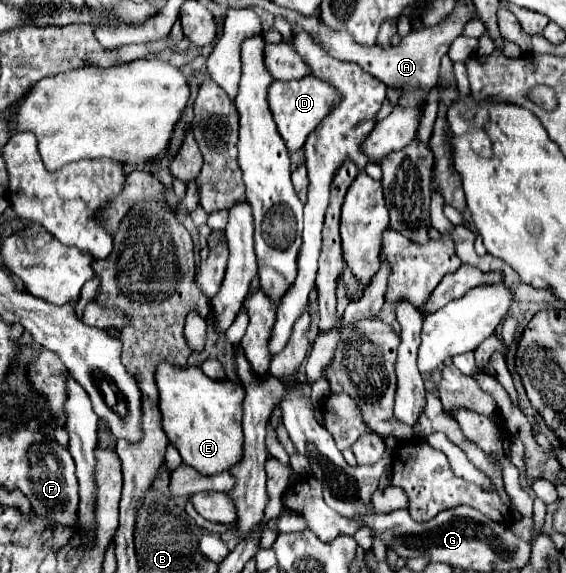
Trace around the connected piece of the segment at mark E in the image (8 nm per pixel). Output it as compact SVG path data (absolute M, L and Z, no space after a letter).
M161 360L155 372L159 388L159 410L163 416L163 430L169 442L179 450L183 464L193 466L205 476L229 470L243 452L243 408L241 396L245 390L233 380L213 380L203 374L199 366L175 366Z

